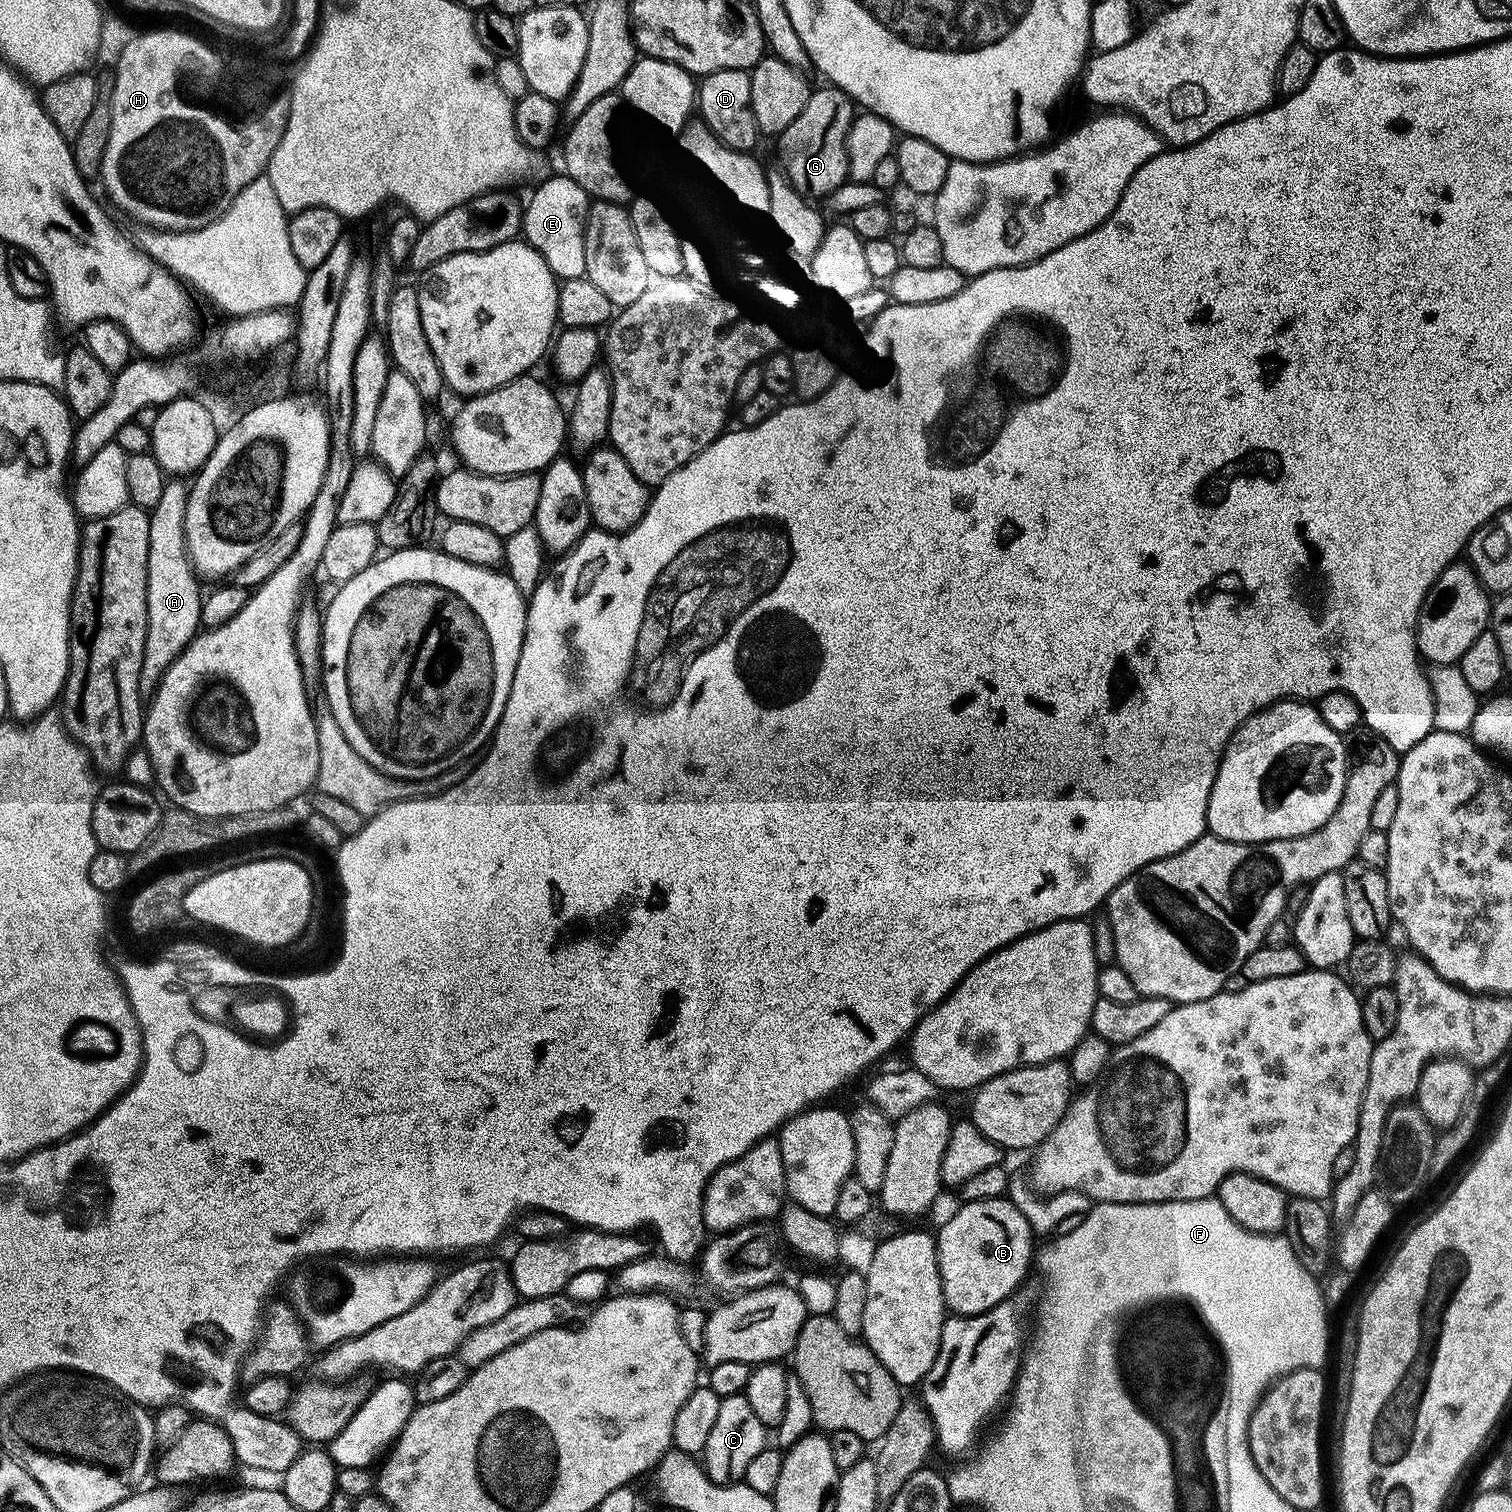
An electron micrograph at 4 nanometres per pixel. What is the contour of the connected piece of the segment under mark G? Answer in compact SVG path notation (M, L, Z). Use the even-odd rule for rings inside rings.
M824 86L809 95L802 114L778 134L780 140L780 164L789 184L801 194L809 197L827 198L849 179L848 131L854 119L852 97L835 86Z

